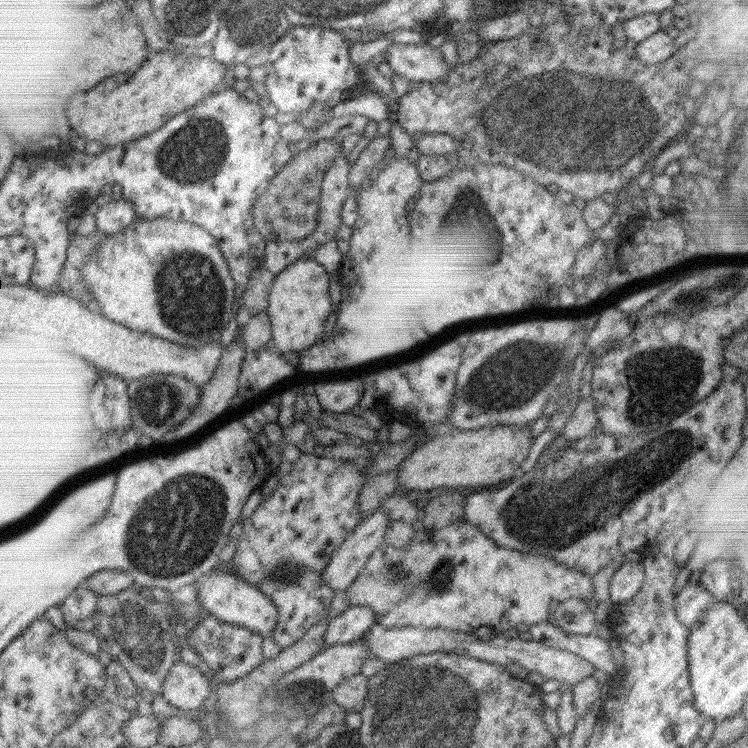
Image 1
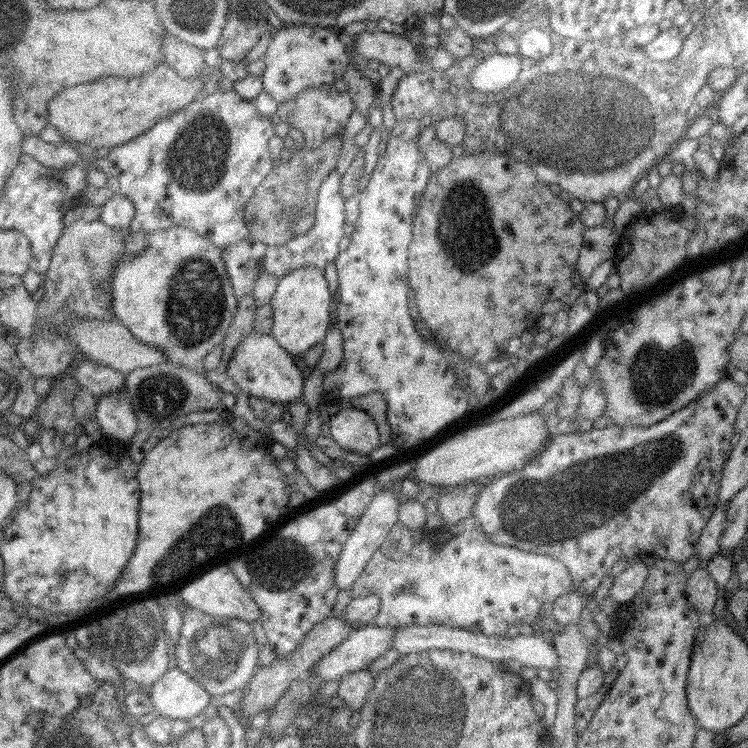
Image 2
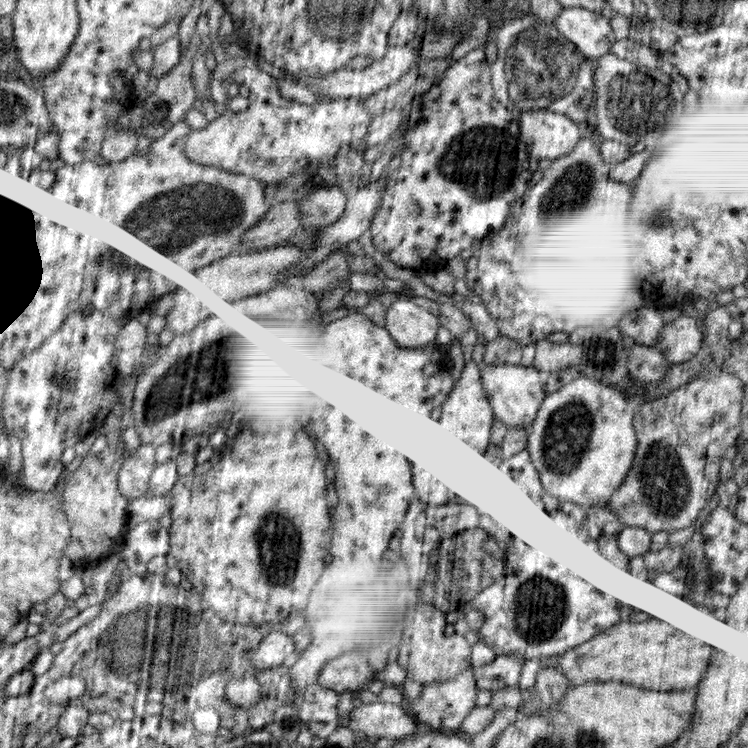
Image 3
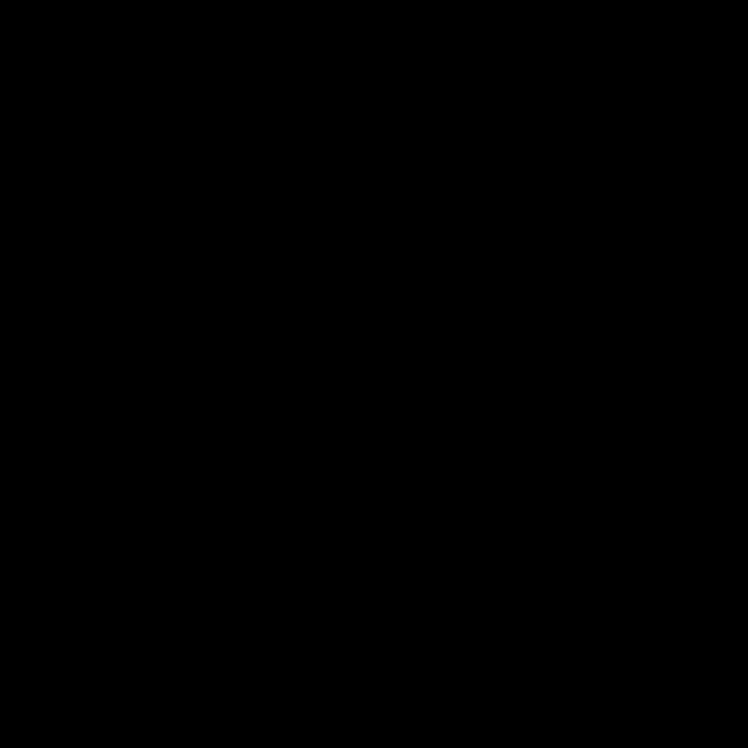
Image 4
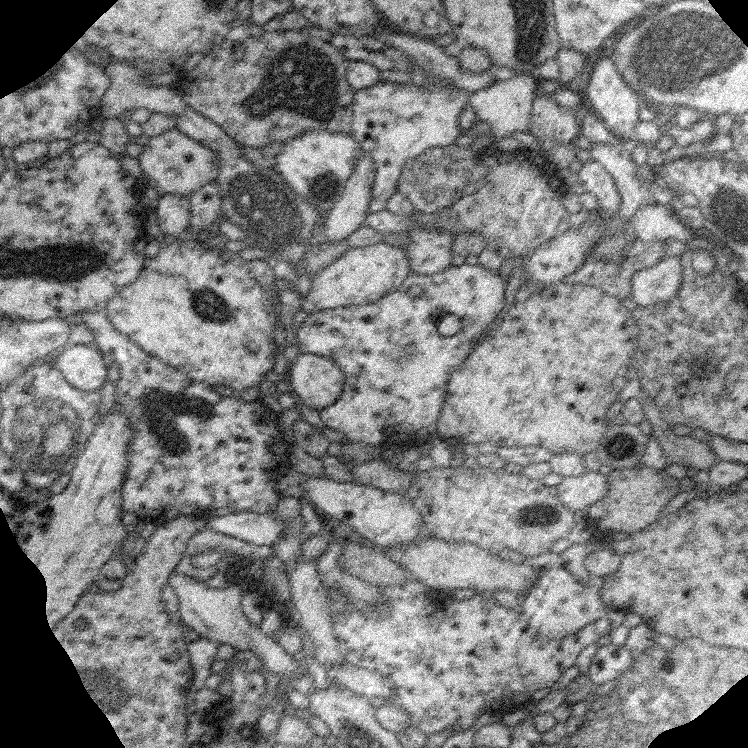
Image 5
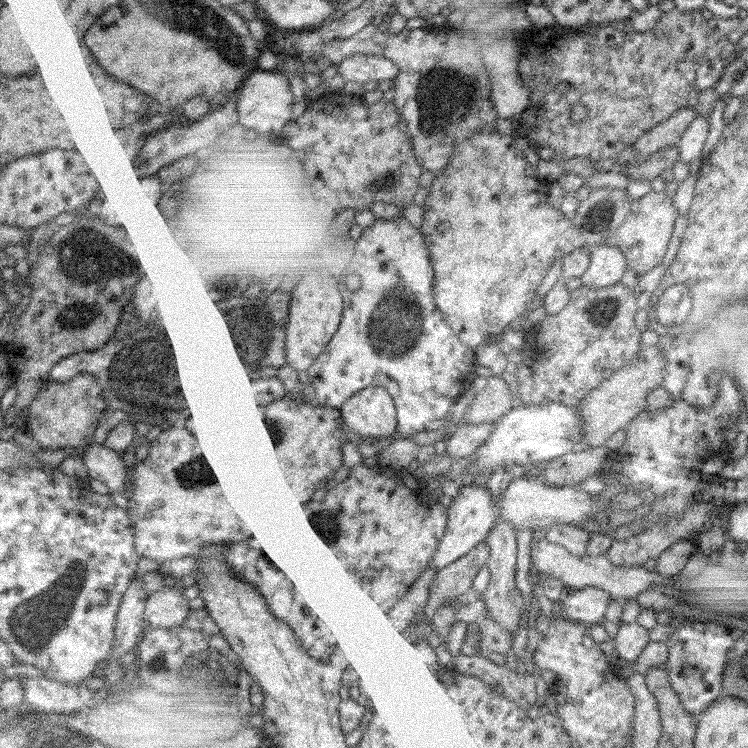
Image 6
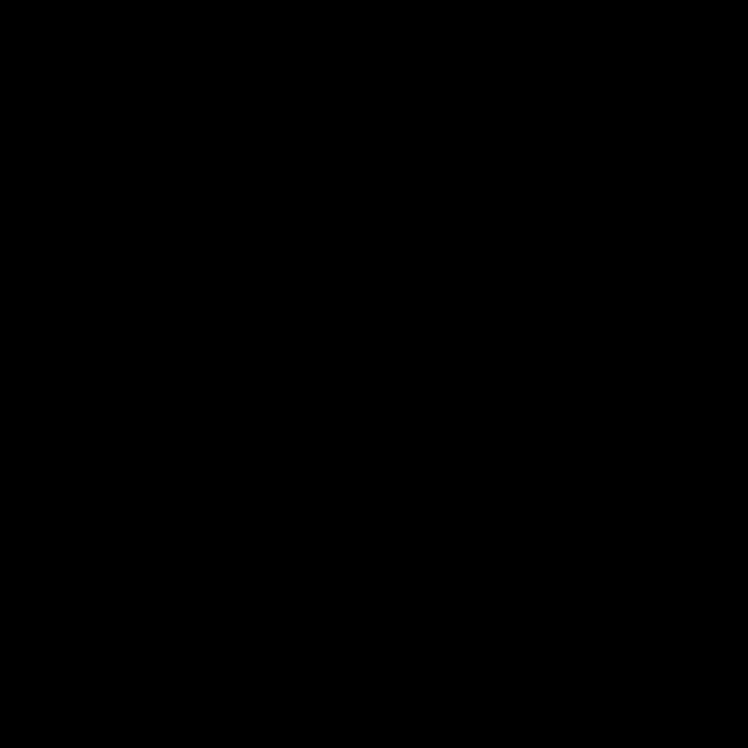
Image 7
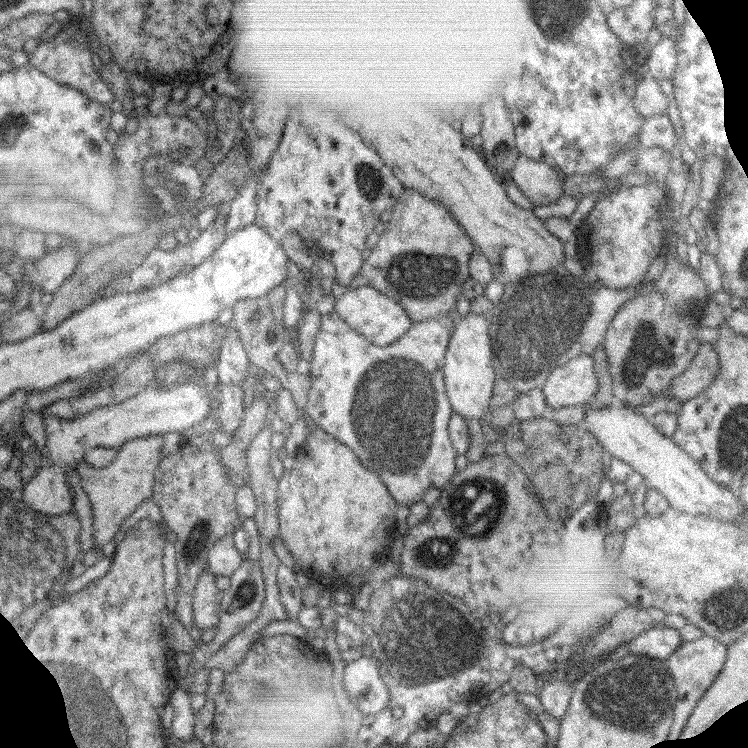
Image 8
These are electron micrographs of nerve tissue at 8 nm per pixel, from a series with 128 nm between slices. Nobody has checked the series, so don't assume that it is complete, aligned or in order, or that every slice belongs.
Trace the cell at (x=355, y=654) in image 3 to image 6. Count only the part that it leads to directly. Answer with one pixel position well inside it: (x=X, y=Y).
(x=360, y=68)

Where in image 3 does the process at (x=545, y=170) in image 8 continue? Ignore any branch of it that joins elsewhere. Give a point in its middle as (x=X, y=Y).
(x=643, y=324)

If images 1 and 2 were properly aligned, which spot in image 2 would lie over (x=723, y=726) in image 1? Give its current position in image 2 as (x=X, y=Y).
(x=723, y=727)

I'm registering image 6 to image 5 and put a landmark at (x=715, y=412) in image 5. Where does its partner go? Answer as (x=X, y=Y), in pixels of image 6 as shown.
(x=633, y=115)

